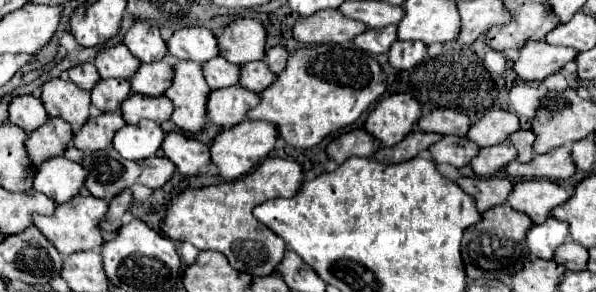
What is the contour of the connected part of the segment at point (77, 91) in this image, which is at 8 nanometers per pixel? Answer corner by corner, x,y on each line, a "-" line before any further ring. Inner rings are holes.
51,78
43,84
41,102
49,116
61,116
69,124
81,126
89,118
91,96
87,90
75,86
71,80

